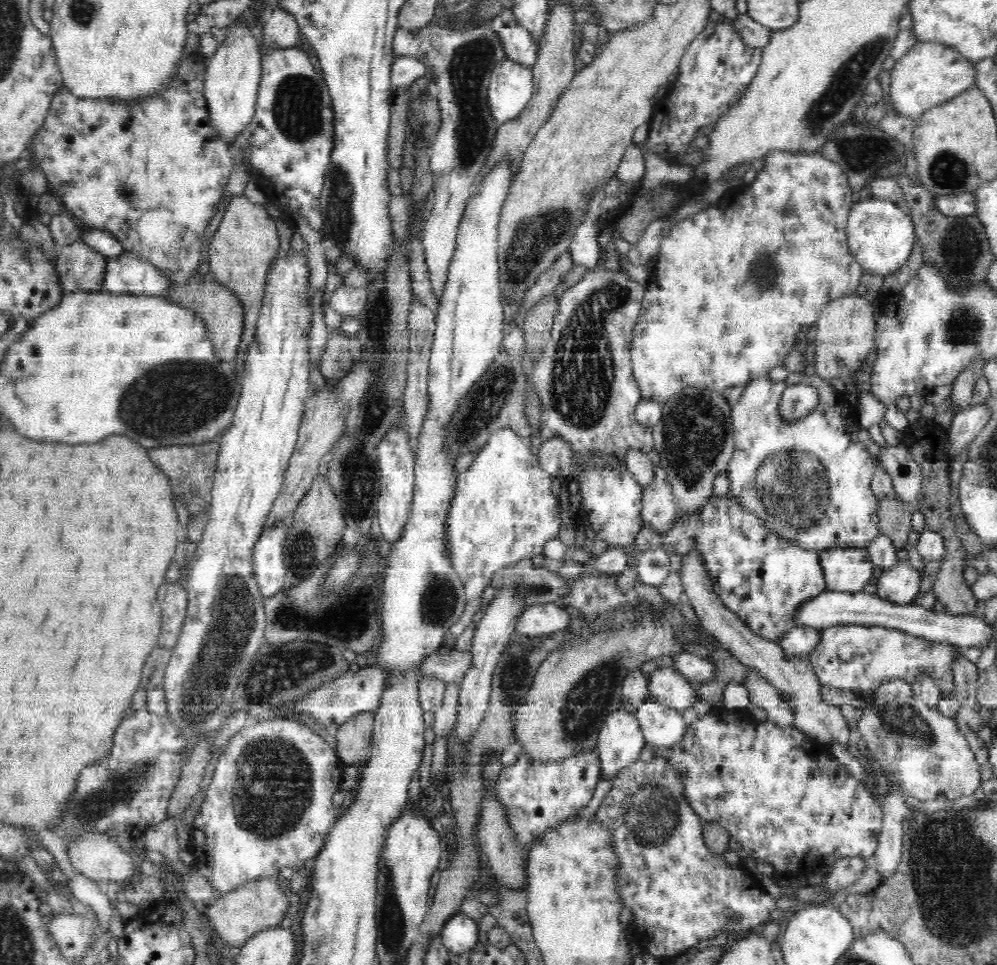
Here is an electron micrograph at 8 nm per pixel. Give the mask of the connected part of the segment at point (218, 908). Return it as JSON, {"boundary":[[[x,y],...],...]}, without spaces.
{"boundary":[[[272,875],[246,882],[240,888],[218,897],[207,906],[206,913],[210,926],[216,932],[218,942],[223,947],[227,947],[227,949],[241,948],[249,938],[258,934],[260,930],[270,926],[278,926],[278,922],[284,919],[290,906],[290,898],[286,898],[280,892],[276,877]]]}

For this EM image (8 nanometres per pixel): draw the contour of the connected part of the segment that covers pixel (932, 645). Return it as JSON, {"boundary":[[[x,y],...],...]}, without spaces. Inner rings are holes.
{"boundary":[[[849,624],[823,629],[822,642],[816,645],[814,652],[808,653],[807,657],[819,683],[830,688],[866,692],[892,679],[911,683],[916,677],[926,673],[940,685],[942,696],[952,696],[956,684],[951,664],[956,655],[962,655],[962,649],[950,642],[932,642],[895,628]],[[841,644],[850,644],[856,648],[856,655],[843,663],[837,652]]]}

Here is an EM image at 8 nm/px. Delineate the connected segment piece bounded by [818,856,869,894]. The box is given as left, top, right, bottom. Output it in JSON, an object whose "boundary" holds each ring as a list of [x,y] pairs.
{"boundary":[[[852,856],[852,858],[840,858],[836,862],[836,868],[825,878],[823,884],[818,887],[820,891],[836,891],[838,894],[846,886],[852,886],[856,880],[862,878],[864,868],[869,863],[864,857]]]}

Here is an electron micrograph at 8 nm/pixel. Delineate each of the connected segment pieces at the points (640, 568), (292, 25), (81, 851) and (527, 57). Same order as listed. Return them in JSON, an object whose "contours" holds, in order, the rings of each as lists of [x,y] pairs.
{"contours":[[[[663,543],[638,555],[636,565],[639,582],[660,587],[662,582],[670,576],[670,555],[663,549]]],[[[277,6],[272,8],[261,33],[263,44],[270,47],[296,47],[298,35],[296,19],[286,10]]],[[[84,834],[66,844],[72,866],[103,886],[108,882],[128,882],[138,865],[114,838],[103,834]]],[[[502,8],[488,25],[500,37],[505,56],[512,62],[526,63],[530,68],[536,64],[537,43],[526,28],[516,23],[512,9]]]]}

